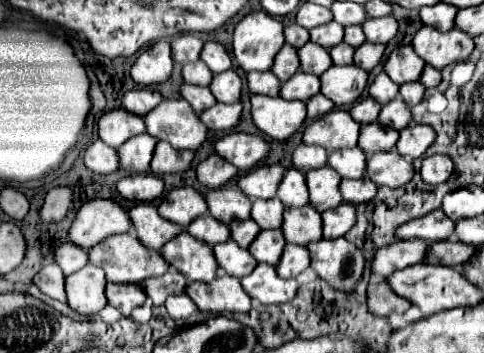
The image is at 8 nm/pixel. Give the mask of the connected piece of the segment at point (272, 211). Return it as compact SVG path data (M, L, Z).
M277 197L269 199L269 201L255 199L251 217L253 217L253 221L257 221L257 225L261 229L279 229L279 225L283 225L283 209L285 209L285 205Z

